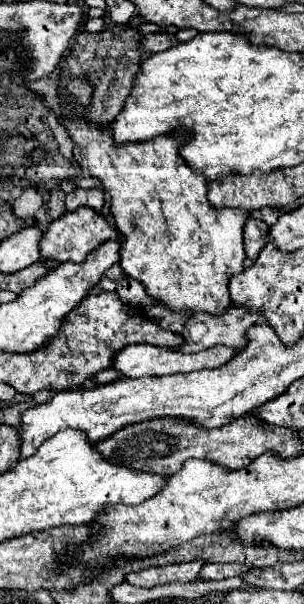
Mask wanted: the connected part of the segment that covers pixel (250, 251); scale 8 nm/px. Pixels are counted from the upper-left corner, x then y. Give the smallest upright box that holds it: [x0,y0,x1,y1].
[244,219,270,259]

